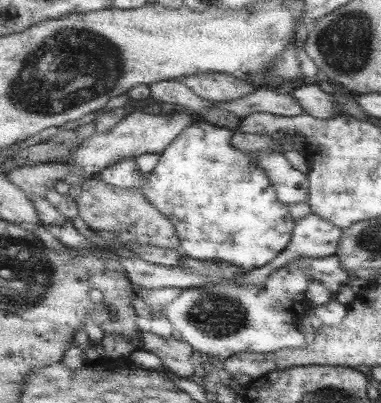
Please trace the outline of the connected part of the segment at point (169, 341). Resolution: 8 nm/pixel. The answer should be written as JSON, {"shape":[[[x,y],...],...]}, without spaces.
{"shape":[[[143,330],[140,332],[140,340],[141,350],[151,351],[159,356],[168,372],[184,379],[191,378],[195,374],[194,348],[188,342],[183,342],[174,336],[161,338],[151,331]]]}

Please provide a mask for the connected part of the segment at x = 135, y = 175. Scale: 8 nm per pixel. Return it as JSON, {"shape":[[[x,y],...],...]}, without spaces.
{"shape":[[[199,120],[183,132],[161,153],[160,161],[149,177],[138,169],[136,158],[118,162],[106,168],[99,177],[105,184],[124,189],[141,189],[161,212],[174,222],[181,239],[183,254],[191,258],[230,262],[245,270],[255,270],[271,264],[291,242],[296,220],[289,206],[278,197],[278,191],[271,183],[266,170],[258,166],[251,153],[237,150],[232,139],[234,133],[227,127],[220,127]]]}

